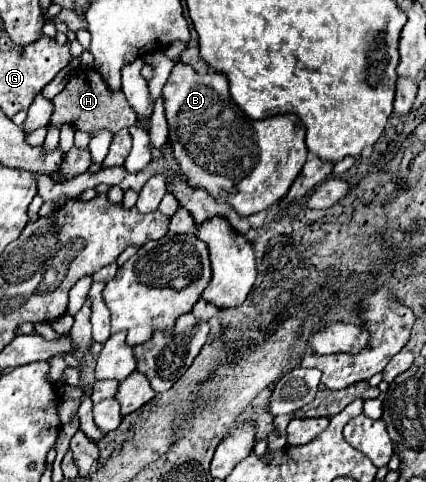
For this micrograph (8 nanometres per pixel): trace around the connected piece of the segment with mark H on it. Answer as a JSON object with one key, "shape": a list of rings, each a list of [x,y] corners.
{"shape":[[[80,69],[76,75],[72,75],[66,87],[62,89],[62,93],[58,93],[52,99],[52,103],[54,103],[54,113],[50,123],[56,129],[70,125],[74,131],[84,131],[90,137],[94,137],[102,129],[116,133],[136,123],[136,111],[128,105],[128,99],[124,97],[124,93],[120,93],[120,89],[110,89],[104,77],[96,69]]]}

